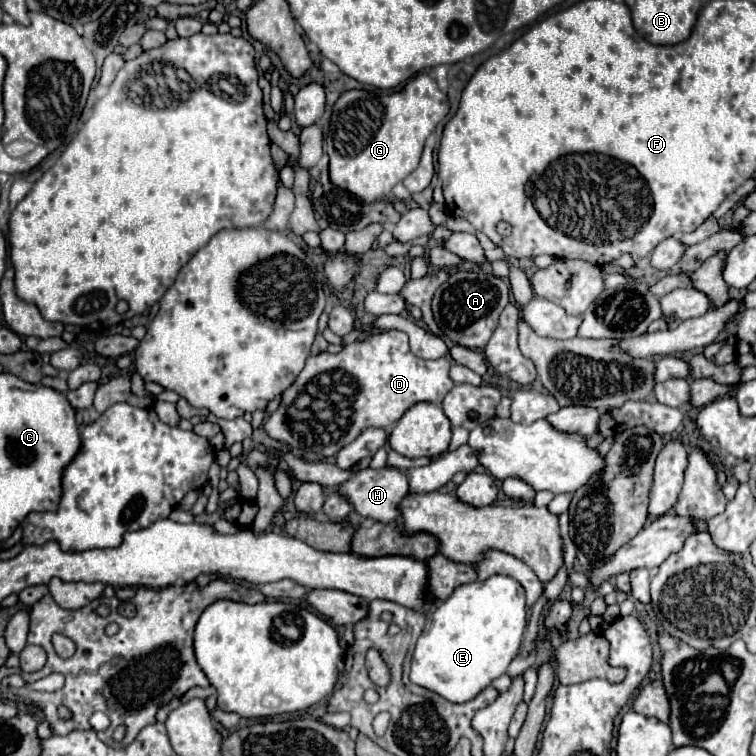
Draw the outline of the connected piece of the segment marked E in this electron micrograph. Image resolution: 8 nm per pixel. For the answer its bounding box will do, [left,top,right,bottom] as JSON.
[410,574,526,702]

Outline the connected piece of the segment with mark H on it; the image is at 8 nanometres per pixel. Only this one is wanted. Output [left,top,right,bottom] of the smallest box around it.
[338,468,408,522]

